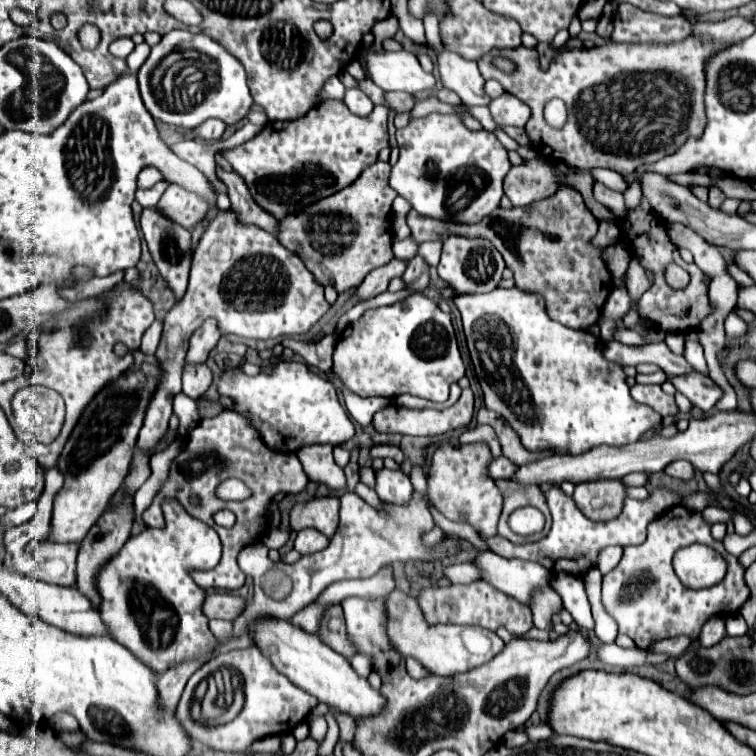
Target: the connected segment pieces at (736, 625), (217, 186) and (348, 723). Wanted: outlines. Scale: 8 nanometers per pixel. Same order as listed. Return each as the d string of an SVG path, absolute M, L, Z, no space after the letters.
M736 613L736 615L730 615L728 619L726 619L726 633L728 635L746 635L748 633L748 627L746 627L746 621L744 621L744 617L740 615L740 613Z
M182 141L182 143L174 143L170 145L170 149L184 161L188 161L190 165L194 165L196 169L204 171L204 175L208 177L208 181L212 183L212 189L216 195L222 195L226 193L226 185L218 179L216 175L216 147L210 145L210 143L202 143L202 141Z
M336 713L336 721L340 725L340 739L348 741L348 743L354 743L354 735L356 735L356 723L350 715L340 715Z

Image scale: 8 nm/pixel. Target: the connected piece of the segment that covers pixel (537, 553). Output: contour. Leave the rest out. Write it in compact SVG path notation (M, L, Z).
M550 487L550 491L544 493L548 509L552 513L552 529L550 533L536 541L536 543L528 543L528 545L514 545L508 539L494 535L494 537L484 537L484 543L488 545L490 551L494 551L500 557L506 559L526 559L526 561L536 561L540 565L544 565L552 575L558 573L570 573L570 575L586 575L590 569L596 569L596 561L598 555L604 547L608 545L640 545L646 539L646 525L660 517L664 511L672 509L674 505L678 505L678 495L664 491L664 489L654 489L648 501L636 501L636 499L626 499L624 503L624 511L622 515L618 515L616 519L608 521L608 523L596 523L590 521L582 515L582 511L576 507L574 499L568 497L560 487Z

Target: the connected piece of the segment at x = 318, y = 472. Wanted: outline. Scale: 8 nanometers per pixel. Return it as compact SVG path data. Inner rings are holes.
M312 445L300 449L296 455L310 481L322 483L332 491L342 491L346 487L346 475L332 459L332 447Z

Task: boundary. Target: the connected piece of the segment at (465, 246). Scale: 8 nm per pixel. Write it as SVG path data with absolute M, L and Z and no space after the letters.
M458 235L444 241L442 259L438 263L438 275L458 293L458 295L472 295L472 293L488 293L498 287L502 281L502 271L506 263L502 255L486 243L484 239L460 239Z

